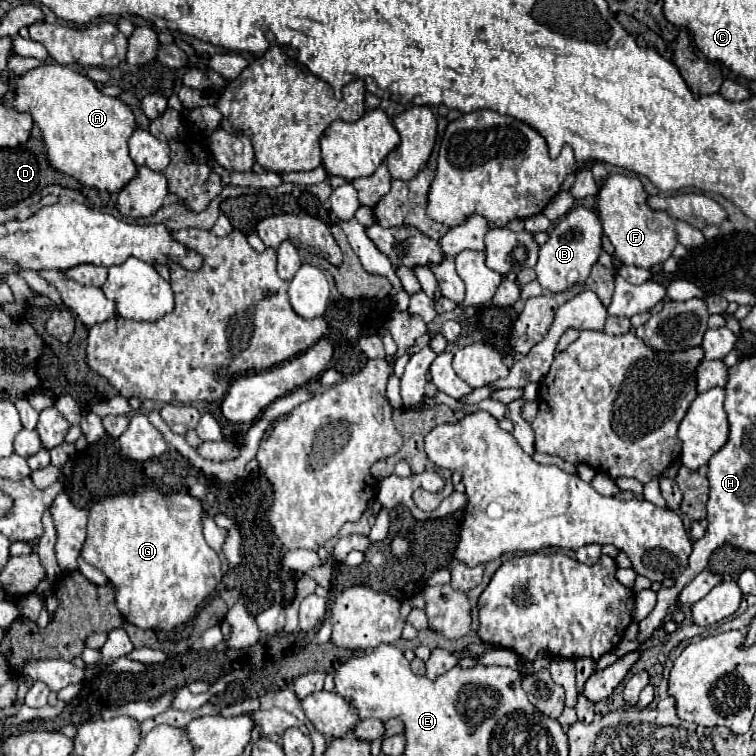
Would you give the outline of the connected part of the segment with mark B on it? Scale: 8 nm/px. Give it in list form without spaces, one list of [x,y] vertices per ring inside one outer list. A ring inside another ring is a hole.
[[[583,206],[571,208],[563,216],[563,220],[549,232],[549,240],[539,248],[539,260],[535,272],[541,288],[549,292],[563,292],[573,284],[583,284],[593,264],[599,260],[601,236],[603,236],[601,222],[593,210],[587,210]]]

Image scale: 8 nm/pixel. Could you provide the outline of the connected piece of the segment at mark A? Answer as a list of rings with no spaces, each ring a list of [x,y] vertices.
[[[43,64],[23,76],[13,76],[9,86],[15,94],[13,108],[29,112],[39,126],[49,164],[55,170],[73,176],[83,186],[107,190],[109,194],[117,194],[137,174],[127,150],[135,116],[125,102],[105,96],[87,76],[61,64]]]

